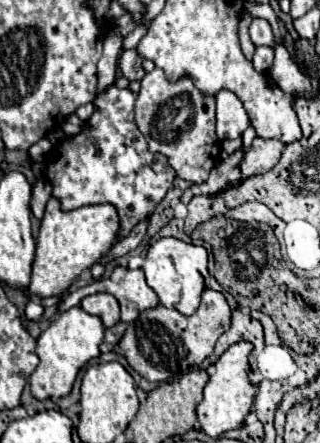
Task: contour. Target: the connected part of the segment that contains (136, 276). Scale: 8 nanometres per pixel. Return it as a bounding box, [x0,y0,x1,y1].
[48,267,158,323]

